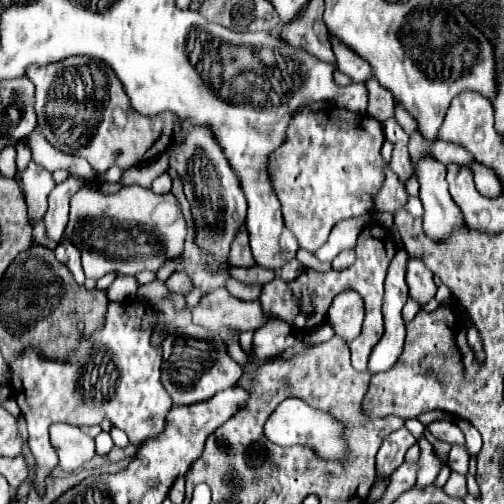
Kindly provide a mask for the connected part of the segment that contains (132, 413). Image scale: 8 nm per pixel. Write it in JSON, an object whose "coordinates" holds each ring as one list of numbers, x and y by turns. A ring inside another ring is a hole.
{"coordinates":[[110,302,106,312,106,326,100,332,94,332,92,338,84,340,76,350,76,354,68,358,68,362,42,360,36,350,26,348,20,360,12,364,12,372,14,372,12,386,16,388,16,392,22,392,26,400,26,406,20,406,20,408,22,408,22,416,28,422,28,434,30,434,28,444,38,464,36,484,40,492,44,492,44,478,58,464,56,450,48,436,48,428,52,422,64,422,72,426,84,426,84,424,92,426,108,418,116,428,124,430,130,442,134,444,144,444,148,438,154,438,164,430,164,418,172,408,172,402,170,402,170,396,166,394,166,388,160,382,162,350,150,346,150,332,154,324,156,324,156,314,148,302,142,302,142,306,136,306,136,302,128,306]]}

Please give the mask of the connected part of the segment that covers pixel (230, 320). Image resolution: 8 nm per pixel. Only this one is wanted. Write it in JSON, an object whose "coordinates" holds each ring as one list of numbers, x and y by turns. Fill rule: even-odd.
{"coordinates":[[218,288,204,294,202,300,192,308,192,322,212,332,220,332,224,326,238,330,256,330,272,318,262,310,260,302,244,302,234,298,226,288]]}

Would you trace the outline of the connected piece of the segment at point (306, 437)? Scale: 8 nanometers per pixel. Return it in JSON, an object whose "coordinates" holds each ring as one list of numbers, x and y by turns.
{"coordinates":[[288,398,279,404,264,426,266,438,270,438,270,442,278,446,306,446,310,450,316,450,316,454,324,460,338,458,338,462,346,462,346,426,336,422,336,418,328,410,314,410,308,404,301,404,301,401]]}

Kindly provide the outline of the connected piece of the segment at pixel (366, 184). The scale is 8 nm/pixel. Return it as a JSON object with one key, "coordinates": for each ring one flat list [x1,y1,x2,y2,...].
{"coordinates":[[306,106,306,110,298,110,294,118,290,118,290,126,286,128,284,146,274,150,270,156,272,164,272,186,282,204,282,214,286,226,296,236,300,248,308,252,316,252,330,236,330,230,336,222,350,216,368,214,374,204,374,196,380,192,384,184,384,168,388,166,380,154,384,144,382,124,366,114,354,114,344,108,326,108,314,112]]}

